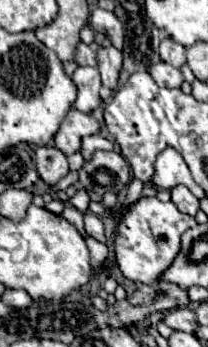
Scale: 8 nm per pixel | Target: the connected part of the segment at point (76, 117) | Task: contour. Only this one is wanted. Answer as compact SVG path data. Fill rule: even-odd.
M70 109L68 115L64 117L58 133L54 135L54 145L64 155L70 155L70 153L80 149L80 139L82 137L94 135L98 131L100 131L100 125L92 115L82 113L78 109Z

